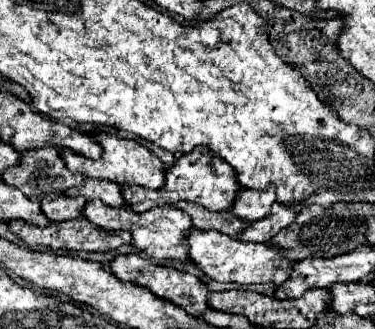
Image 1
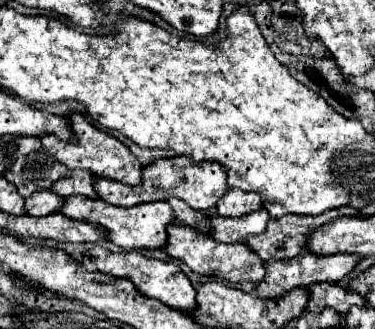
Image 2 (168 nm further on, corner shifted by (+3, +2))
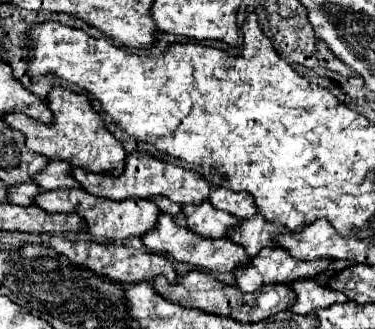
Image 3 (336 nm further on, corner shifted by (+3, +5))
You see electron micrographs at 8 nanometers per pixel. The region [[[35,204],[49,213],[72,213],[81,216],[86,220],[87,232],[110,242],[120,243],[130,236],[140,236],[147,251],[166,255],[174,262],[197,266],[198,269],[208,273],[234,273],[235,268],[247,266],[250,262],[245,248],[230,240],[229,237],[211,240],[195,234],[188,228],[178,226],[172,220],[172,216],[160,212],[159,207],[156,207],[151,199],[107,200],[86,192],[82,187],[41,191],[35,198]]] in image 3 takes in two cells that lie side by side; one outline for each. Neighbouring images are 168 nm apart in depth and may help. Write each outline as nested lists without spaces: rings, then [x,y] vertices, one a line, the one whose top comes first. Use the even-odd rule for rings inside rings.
[[[83,187],[41,191],[35,198],[35,204],[49,213],[72,213],[81,216],[86,220],[87,232],[97,238],[119,243],[130,236],[142,237],[146,232],[155,230],[157,219],[162,214],[151,199],[107,200],[86,192]]]
[[[164,213],[157,219],[155,230],[146,232],[142,236],[142,242],[147,251],[154,252],[154,254],[166,255],[166,257],[172,259],[174,262],[179,261],[191,266],[197,266],[198,269],[208,273],[234,273],[235,268],[247,266],[250,262],[250,257],[245,248],[230,240],[229,237],[216,238],[216,240],[203,238],[203,236],[199,236],[199,234],[188,230],[188,228],[178,226],[172,220],[172,216]]]

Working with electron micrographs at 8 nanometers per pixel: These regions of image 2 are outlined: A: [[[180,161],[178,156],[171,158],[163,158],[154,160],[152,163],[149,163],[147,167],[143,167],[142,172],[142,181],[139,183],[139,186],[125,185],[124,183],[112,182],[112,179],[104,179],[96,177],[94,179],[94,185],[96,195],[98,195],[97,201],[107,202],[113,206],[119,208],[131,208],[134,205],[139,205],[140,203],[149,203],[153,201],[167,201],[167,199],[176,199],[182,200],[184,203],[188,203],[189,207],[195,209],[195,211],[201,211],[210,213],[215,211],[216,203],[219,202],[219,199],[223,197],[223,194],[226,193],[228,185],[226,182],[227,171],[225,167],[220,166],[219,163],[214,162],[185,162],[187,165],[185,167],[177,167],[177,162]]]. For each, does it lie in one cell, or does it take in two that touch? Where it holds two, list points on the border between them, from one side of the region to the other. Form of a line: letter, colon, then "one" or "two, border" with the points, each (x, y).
A: one

